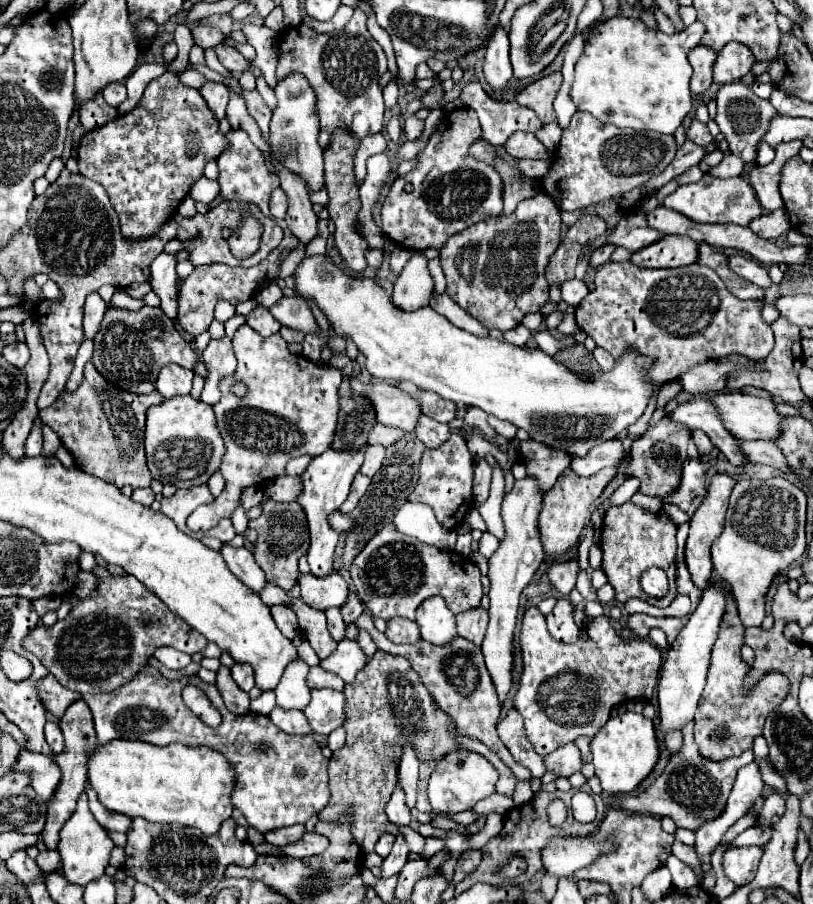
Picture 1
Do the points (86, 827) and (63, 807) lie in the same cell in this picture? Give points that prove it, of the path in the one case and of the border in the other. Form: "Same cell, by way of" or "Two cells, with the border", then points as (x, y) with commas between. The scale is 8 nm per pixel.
Two cells, with the border (58, 849), (61, 828), (63, 828), (65, 822), (75, 811), (79, 796), (86, 791)

